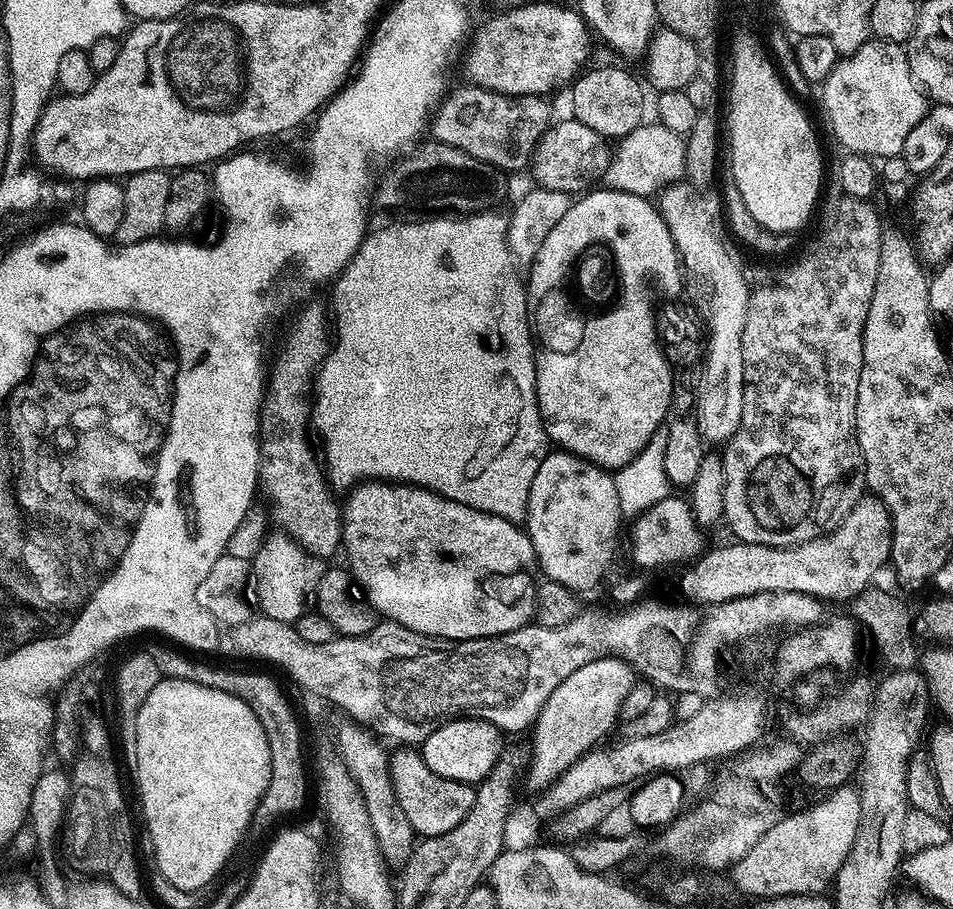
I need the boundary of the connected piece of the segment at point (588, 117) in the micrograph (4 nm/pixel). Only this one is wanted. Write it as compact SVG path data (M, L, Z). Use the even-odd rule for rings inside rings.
M590 68L577 75L571 85L571 115L605 138L621 138L630 134L645 119L644 92L639 82L624 68Z

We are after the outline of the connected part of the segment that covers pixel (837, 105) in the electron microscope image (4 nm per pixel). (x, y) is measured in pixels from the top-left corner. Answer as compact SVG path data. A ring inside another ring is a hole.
M870 38L857 52L841 59L835 70L828 75L822 85L824 91L824 112L828 115L828 124L836 135L838 143L845 153L856 153L867 158L898 156L906 138L914 126L928 111L930 104L915 78L912 77L908 53L899 44Z

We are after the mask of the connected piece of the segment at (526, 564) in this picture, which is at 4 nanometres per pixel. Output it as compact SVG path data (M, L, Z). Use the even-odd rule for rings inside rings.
M360 482L347 495L349 495L348 501L343 501L342 504L342 552L343 555L348 555L347 567L355 583L362 589L363 599L371 604L384 620L392 620L395 624L406 626L418 634L439 636L442 640L473 640L487 636L501 636L533 623L536 614L537 581L532 580L528 571L537 567L536 551L532 539L528 537L523 527L506 518L498 518L494 514L485 514L482 510L462 506L462 502L447 500L445 496L431 492L429 488L417 488L414 484Z

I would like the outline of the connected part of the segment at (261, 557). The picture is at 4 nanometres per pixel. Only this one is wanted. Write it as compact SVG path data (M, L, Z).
M269 535L263 541L265 544L257 552L255 549L250 560L250 576L254 581L254 600L258 608L258 603L260 603L259 611L263 615L283 624L292 624L309 607L316 585L326 571L326 564L323 559L313 559L295 540L289 539L288 536L275 535L272 537Z

